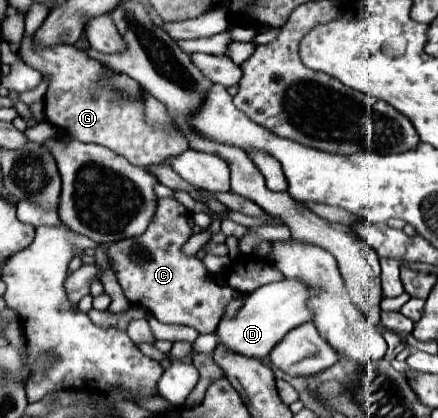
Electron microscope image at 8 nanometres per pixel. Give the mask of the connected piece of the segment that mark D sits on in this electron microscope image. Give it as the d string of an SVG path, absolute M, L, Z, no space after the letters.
M282 280L274 284L266 284L254 292L250 292L242 304L242 308L232 318L222 318L216 336L218 346L226 348L228 352L242 354L248 358L264 358L270 354L270 350L290 332L292 328L304 324L310 320L310 310L306 306L306 300L310 296L310 288L304 286L298 280Z

